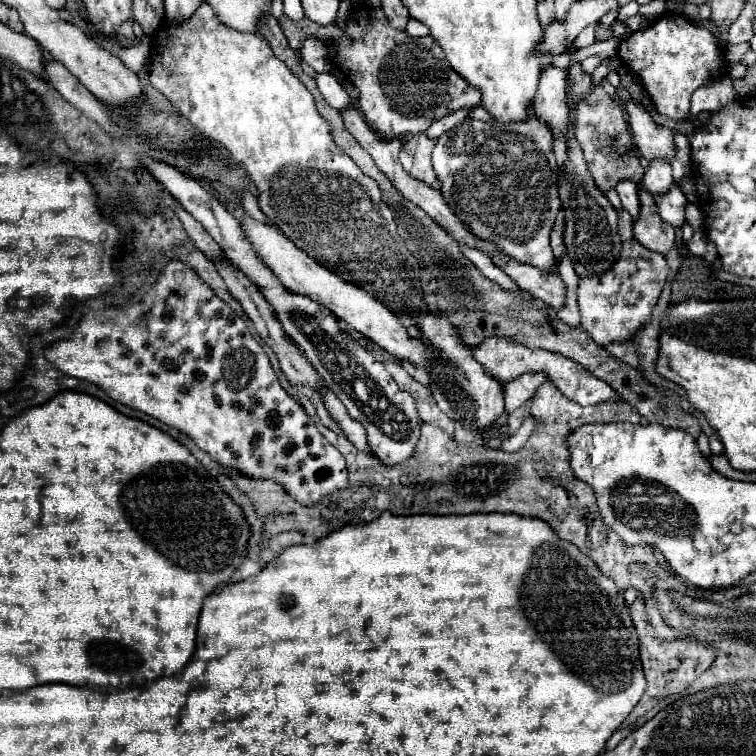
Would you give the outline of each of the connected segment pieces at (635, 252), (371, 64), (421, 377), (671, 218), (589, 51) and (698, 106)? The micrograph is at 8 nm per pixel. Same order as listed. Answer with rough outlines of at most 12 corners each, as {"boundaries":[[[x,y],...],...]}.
{"boundaries":[[[626,240],[614,270],[580,278],[580,324],[598,346],[650,318],[668,264]],[[364,2],[344,29],[280,18],[360,90],[380,136],[420,134],[480,104],[432,36]],[[406,359],[402,367],[416,381],[430,385],[430,376],[424,370],[414,368]],[[676,184],[656,200],[662,220],[676,226],[684,220],[686,196]],[[618,38],[594,42],[577,51],[575,61],[593,55],[602,58],[618,52]],[[710,80],[690,102],[695,128],[700,112],[716,112],[736,96],[732,80]]]}

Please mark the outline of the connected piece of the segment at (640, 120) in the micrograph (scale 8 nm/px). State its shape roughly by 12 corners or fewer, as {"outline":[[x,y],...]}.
{"outline":[[634,100],[624,112],[634,146],[646,160],[672,160],[672,130]]}

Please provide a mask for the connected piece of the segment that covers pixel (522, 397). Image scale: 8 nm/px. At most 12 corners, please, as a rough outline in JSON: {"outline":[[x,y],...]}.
{"outline":[[528,372],[504,386],[506,410],[530,400],[546,380],[542,372]]}

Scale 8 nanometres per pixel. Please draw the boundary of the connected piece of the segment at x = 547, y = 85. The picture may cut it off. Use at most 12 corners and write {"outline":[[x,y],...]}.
{"outline":[[542,68],[534,114],[568,132],[566,70]]}

